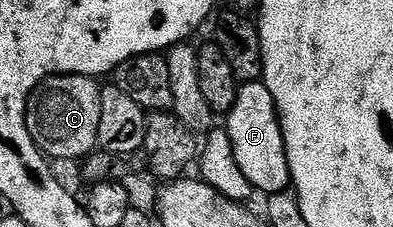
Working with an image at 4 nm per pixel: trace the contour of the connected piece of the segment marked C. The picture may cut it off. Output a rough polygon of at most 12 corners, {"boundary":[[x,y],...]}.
{"boundary":[[45,78],[26,103],[47,159],[85,159],[100,132],[102,86]]}

